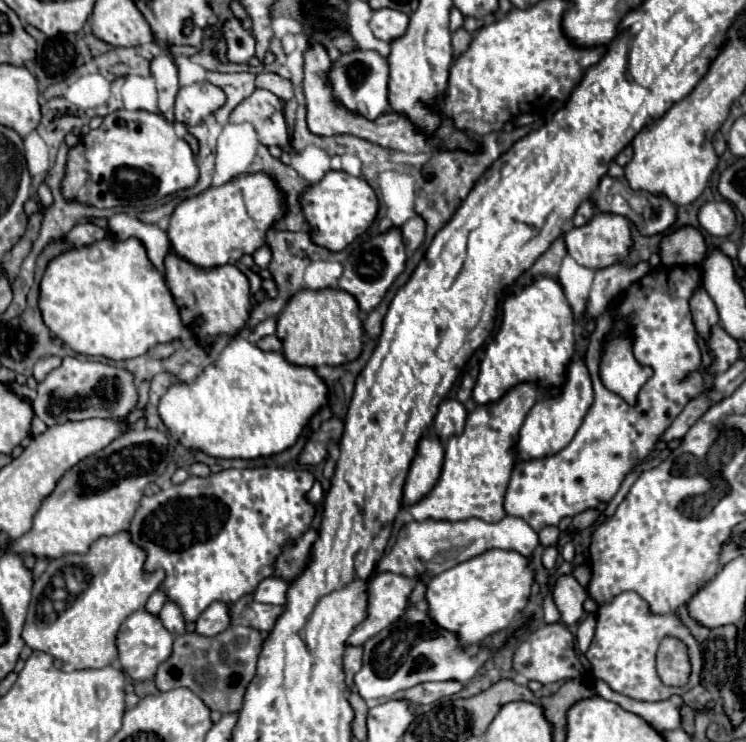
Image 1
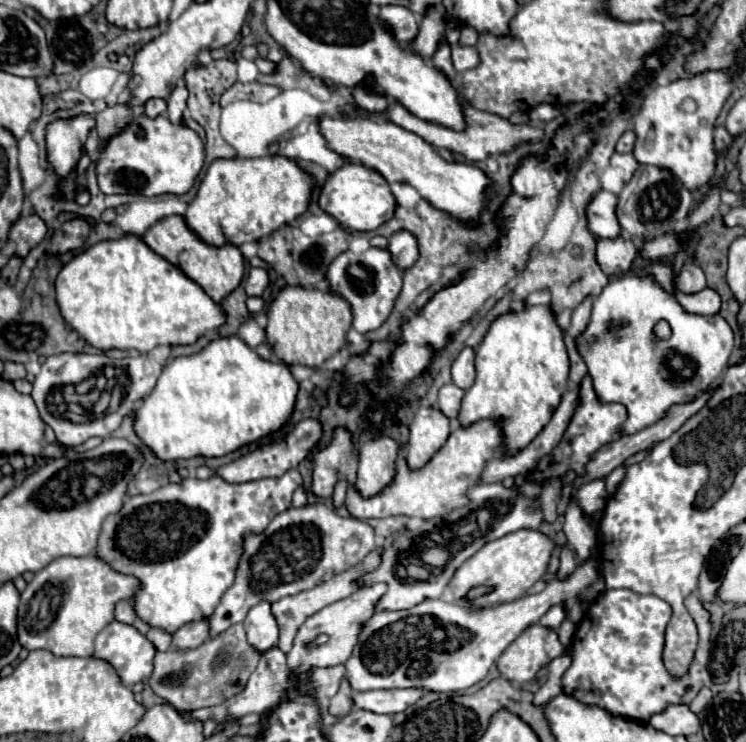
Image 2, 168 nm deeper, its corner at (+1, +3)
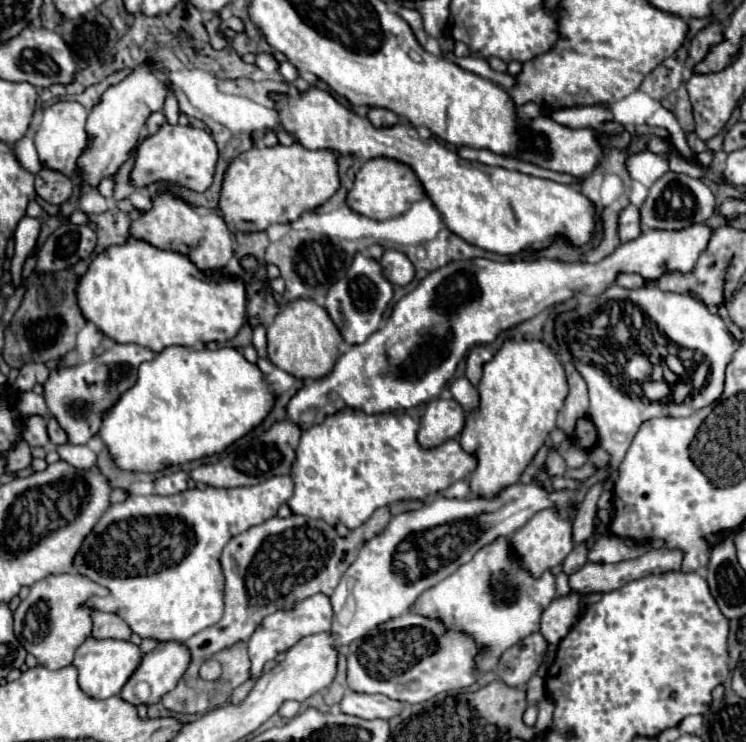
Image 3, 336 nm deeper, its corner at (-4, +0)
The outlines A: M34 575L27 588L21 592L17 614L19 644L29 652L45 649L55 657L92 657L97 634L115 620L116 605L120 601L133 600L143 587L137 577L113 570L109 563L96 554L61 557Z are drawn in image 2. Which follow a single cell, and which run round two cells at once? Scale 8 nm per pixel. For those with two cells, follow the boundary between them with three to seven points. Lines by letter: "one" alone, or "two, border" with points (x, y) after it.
A: one

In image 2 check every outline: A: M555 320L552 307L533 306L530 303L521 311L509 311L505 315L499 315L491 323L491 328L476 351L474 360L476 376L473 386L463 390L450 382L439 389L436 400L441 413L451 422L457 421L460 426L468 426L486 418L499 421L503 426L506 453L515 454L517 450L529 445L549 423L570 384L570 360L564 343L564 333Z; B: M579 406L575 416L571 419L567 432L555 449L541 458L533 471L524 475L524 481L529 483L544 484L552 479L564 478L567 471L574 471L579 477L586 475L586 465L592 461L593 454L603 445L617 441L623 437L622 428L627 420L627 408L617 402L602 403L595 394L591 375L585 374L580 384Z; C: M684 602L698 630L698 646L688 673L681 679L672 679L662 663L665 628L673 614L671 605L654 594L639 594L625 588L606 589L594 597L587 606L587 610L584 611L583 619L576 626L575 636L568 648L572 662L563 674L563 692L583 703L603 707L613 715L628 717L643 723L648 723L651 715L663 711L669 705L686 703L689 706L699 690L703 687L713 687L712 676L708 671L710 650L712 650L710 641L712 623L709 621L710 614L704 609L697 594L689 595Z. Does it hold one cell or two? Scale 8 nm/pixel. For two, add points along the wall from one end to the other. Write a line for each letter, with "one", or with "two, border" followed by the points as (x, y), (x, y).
A: two, border (465, 390), (461, 399), (457, 420)
B: one
C: one

